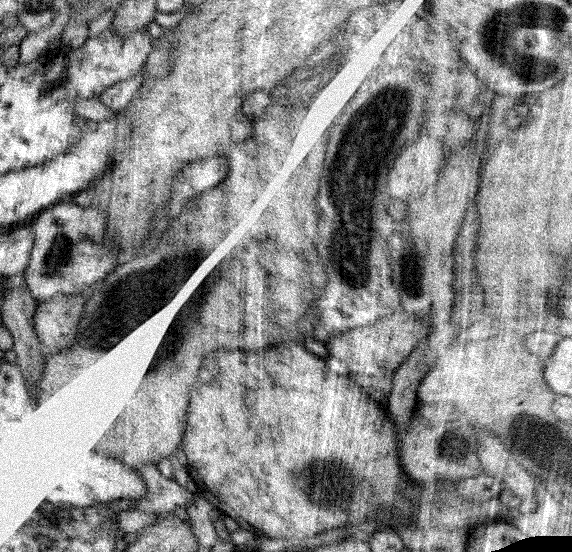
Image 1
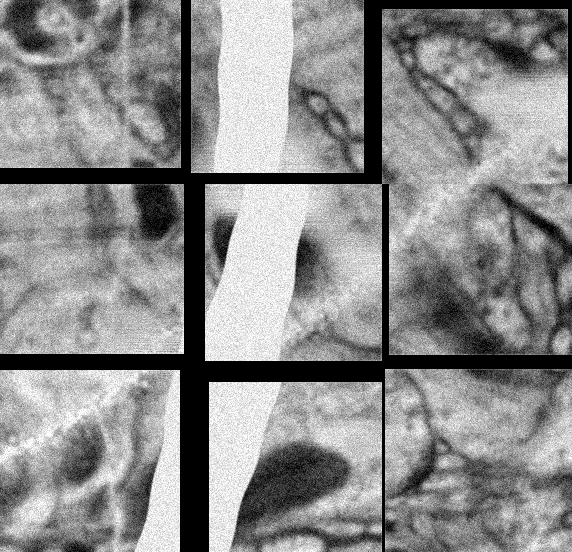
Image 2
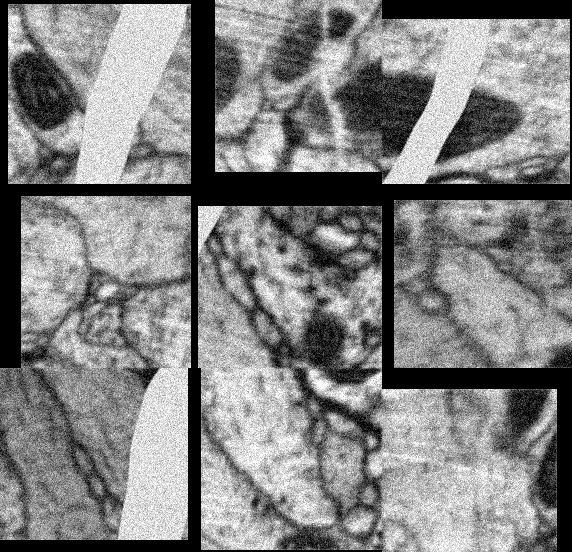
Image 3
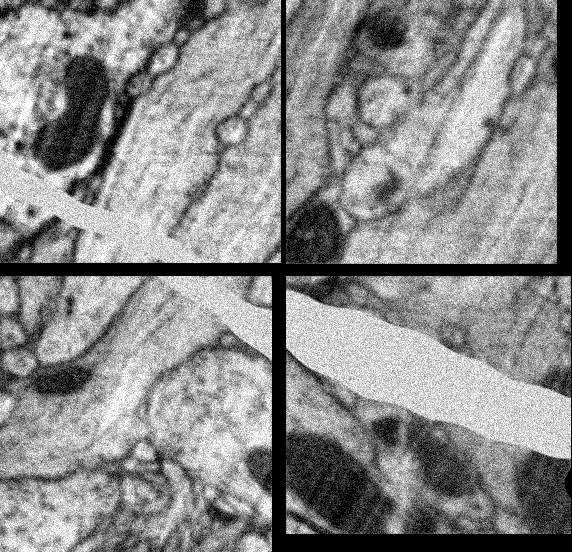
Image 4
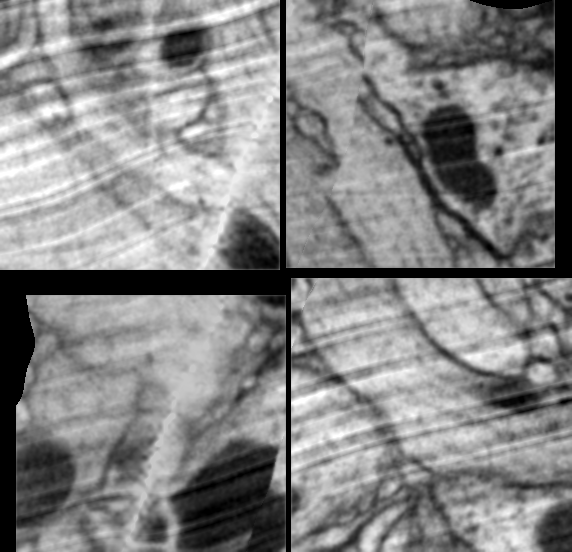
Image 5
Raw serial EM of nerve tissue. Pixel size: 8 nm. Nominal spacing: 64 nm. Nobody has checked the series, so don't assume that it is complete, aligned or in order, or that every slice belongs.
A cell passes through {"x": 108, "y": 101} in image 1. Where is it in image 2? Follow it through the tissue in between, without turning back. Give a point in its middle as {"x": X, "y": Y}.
{"x": 442, "y": 100}

